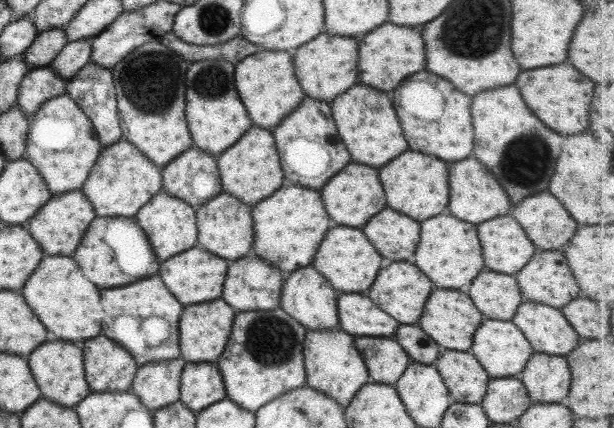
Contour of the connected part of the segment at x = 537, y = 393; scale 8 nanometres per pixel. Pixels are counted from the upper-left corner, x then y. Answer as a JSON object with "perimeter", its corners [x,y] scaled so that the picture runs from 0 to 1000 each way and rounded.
{"perimeter":[[[868,822],[844,879],[866,942],[919,942],[928,907],[928,871],[919,834]]]}

